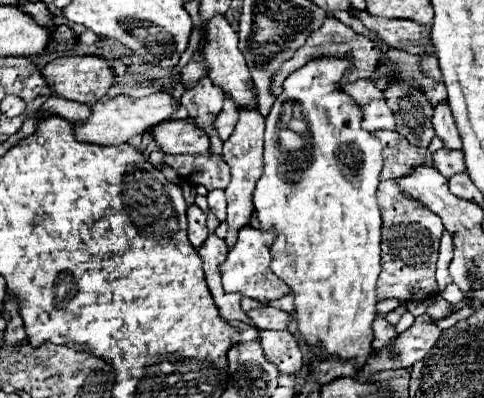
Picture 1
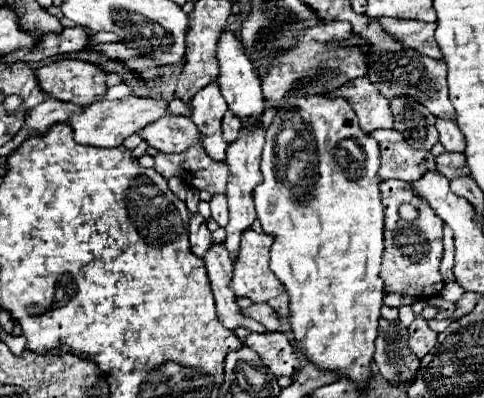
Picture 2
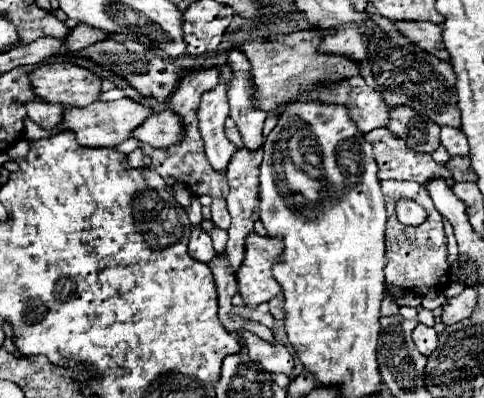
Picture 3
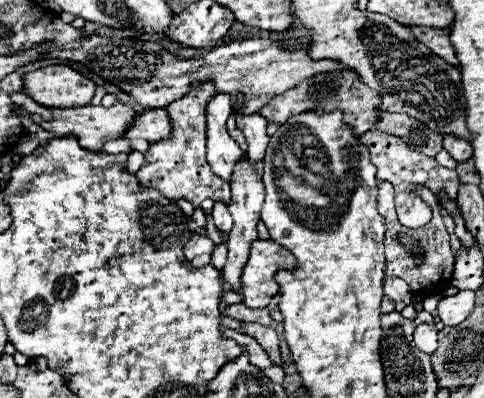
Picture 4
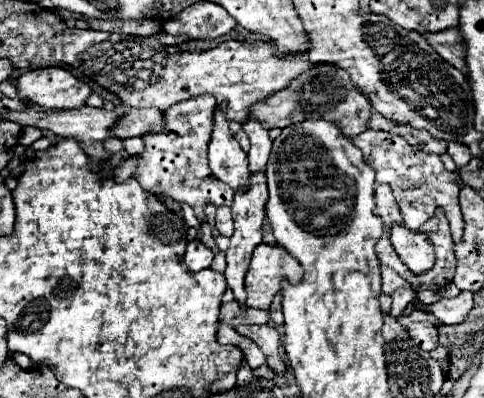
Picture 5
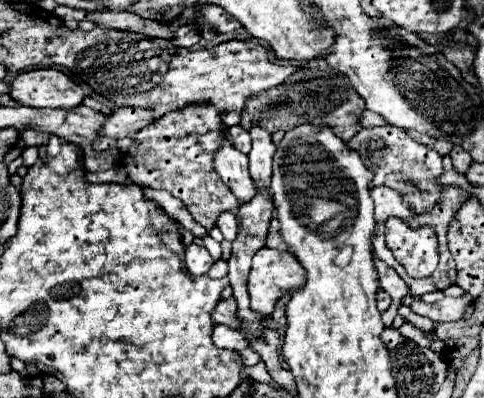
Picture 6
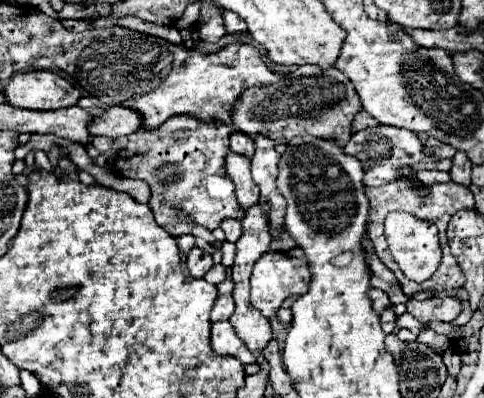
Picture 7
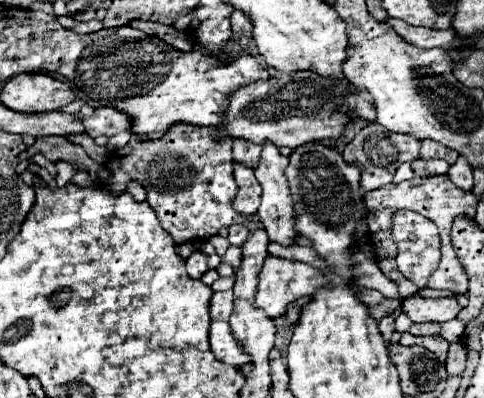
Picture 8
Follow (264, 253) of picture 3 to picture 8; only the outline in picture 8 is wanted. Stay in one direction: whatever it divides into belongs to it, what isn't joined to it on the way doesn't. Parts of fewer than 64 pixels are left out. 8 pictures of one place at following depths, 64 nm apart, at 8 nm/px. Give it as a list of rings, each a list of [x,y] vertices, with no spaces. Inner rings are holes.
[[[268,256],[264,260],[264,268],[260,272],[260,284],[258,284],[258,294],[256,294],[256,308],[264,310],[270,318],[280,318],[286,316],[288,306],[302,298],[302,296],[310,296],[312,292],[316,292],[316,288],[324,288],[324,276],[318,268],[298,262],[298,260],[284,260],[284,258],[276,258],[276,256]]]

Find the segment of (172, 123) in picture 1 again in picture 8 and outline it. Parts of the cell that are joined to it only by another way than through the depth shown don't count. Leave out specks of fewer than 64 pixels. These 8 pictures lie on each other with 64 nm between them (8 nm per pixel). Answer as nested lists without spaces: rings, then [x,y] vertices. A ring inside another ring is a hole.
[[[98,106],[94,114],[82,116],[82,124],[88,136],[114,136],[122,130],[130,130],[130,118],[124,112],[118,112],[110,106]]]

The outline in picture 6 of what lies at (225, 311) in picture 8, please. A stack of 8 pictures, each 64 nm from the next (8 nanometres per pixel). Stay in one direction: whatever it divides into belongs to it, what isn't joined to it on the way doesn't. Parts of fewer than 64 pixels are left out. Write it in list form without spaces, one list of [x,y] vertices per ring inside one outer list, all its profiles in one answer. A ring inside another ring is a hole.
[[[222,298],[212,312],[212,320],[216,324],[228,324],[230,328],[238,328],[240,322],[236,318],[236,300],[234,298]]]

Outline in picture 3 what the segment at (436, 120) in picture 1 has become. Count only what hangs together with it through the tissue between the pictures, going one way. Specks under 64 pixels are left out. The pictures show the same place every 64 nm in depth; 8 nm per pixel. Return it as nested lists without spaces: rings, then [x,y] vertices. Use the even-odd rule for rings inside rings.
[[[442,128],[442,146],[448,150],[450,156],[468,156],[468,140],[462,130],[456,128]]]

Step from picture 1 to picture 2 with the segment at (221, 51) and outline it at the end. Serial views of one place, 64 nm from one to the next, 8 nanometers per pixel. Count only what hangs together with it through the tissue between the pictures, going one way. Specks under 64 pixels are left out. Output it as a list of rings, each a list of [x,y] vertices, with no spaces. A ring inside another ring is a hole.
[[[222,32],[222,38],[218,42],[218,50],[216,50],[216,58],[220,64],[220,76],[218,76],[218,84],[222,88],[222,94],[228,102],[230,112],[242,120],[244,128],[254,128],[264,112],[264,98],[262,98],[262,88],[260,88],[260,78],[256,76],[252,62],[248,60],[248,56],[244,54],[244,48],[240,44],[240,40],[230,34],[230,32]]]

